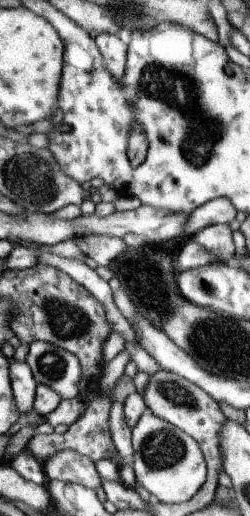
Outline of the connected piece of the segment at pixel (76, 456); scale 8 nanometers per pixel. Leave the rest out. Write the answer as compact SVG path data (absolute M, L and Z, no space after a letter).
M76 451L59 452L44 462L45 471L51 480L76 483L93 491L104 487L101 476L96 473L94 461Z

